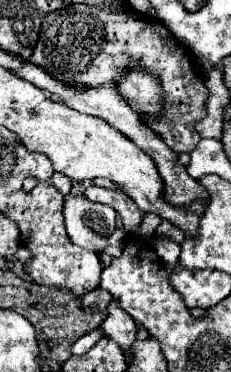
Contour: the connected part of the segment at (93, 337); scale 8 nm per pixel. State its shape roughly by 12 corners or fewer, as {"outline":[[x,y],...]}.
{"outline":[[101,330],[83,336],[73,344],[73,354],[85,354],[99,338]]}

